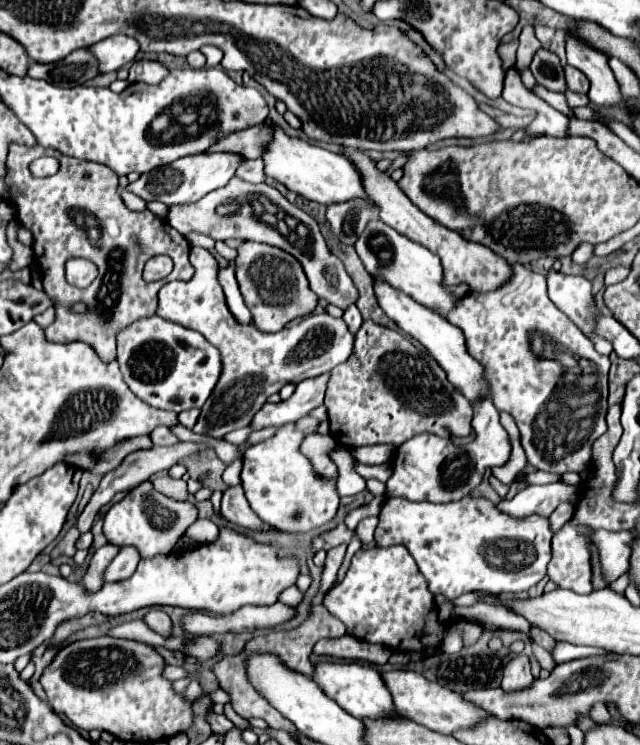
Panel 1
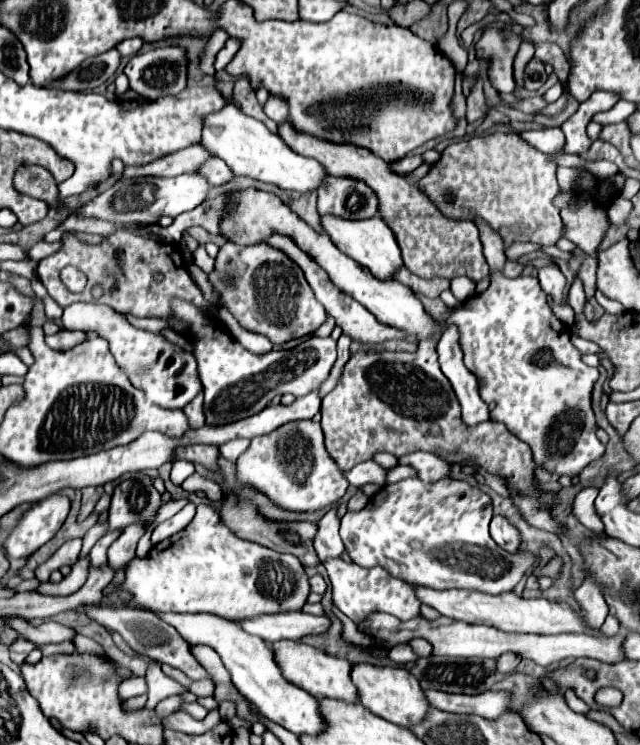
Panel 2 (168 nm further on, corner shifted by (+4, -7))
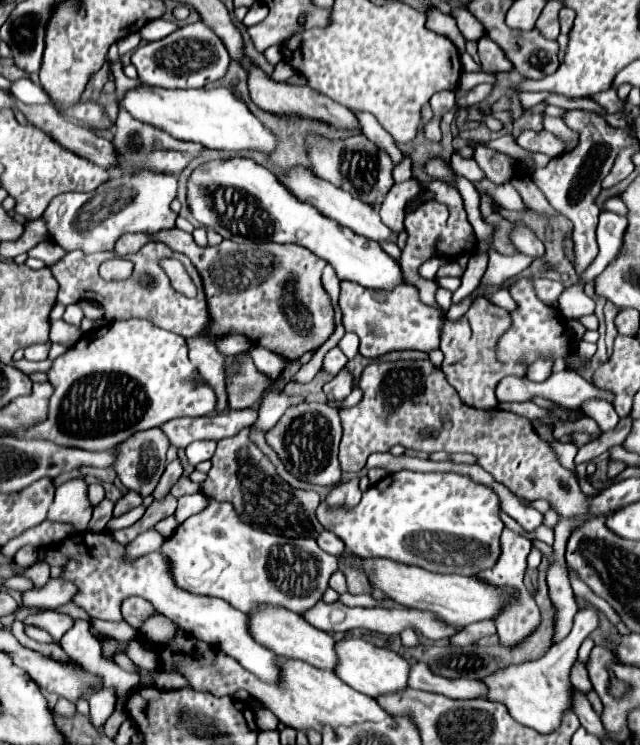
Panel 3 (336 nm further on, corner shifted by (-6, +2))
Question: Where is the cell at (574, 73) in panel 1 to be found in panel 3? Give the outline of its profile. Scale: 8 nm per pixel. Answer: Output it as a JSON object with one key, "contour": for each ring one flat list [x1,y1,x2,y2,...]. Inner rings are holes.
{"contour":[[523,92,523,94,519,94,519,104,523,110,529,110,529,108,541,104,547,96,549,96,549,92]]}

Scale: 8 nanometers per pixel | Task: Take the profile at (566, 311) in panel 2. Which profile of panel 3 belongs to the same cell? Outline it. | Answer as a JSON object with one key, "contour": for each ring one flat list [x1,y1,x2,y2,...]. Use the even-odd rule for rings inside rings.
{"contour":[[531,278,531,282,535,284,535,292,539,292,539,298,545,304,553,304,559,298,559,294,563,292,563,284,549,280,549,278]]}

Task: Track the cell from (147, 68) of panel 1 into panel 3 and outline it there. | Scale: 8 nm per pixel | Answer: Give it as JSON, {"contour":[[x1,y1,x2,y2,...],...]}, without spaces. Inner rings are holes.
{"contour":[[203,22,187,24,179,28,179,32,169,34,157,42,141,44,131,54,131,64,137,68,139,80,149,86,161,88,203,88,209,82,215,82,227,74,229,54,219,36]]}

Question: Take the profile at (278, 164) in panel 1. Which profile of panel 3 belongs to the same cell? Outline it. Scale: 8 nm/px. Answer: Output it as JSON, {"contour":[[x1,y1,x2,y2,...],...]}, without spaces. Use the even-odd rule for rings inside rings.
{"contour":[[139,84,139,88,127,90,119,102,121,108,131,112,135,120,143,120,177,140,199,142,207,148,217,150,257,150,271,152,275,148,275,138,271,132,249,112,249,108,235,98,229,88,159,88]]}

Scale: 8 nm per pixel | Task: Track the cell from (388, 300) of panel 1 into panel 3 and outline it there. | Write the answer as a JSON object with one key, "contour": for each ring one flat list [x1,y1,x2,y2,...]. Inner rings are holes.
{"contour":[[251,158,213,160,213,162,207,162,207,164,201,164,199,168,195,168,187,180,187,204,189,204,193,218,201,226,211,228,217,234,221,234,223,238,235,240,239,244,241,242,277,242,277,244,295,242,299,246,309,248,313,254,317,254,325,262,329,262,335,268,339,280,351,280,361,286,379,288,379,290,393,290,395,286,403,284,399,264,389,254,385,254,381,250,381,246,375,244,375,240,367,240,367,238,351,232,349,228,343,228,335,220,325,218,311,204,299,202,295,196,291,196,285,190,285,186,277,180,277,176,273,172,259,166]]}

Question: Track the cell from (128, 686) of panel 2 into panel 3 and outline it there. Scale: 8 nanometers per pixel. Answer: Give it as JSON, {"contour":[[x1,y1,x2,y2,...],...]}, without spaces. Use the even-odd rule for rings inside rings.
{"contour":[[103,688,103,692,97,692,89,698,89,720,95,728,105,726,107,718,113,714,115,710,115,690,113,688]]}

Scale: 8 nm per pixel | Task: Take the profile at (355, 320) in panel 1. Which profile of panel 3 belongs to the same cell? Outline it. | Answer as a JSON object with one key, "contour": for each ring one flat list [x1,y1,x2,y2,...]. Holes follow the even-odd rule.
{"contour":[[343,370,343,372,339,372,331,382,325,384,323,392,325,392,325,396,327,396,329,400,341,402,341,400,345,400,345,398,351,394,351,390,353,390,351,382,353,382,351,374,349,374,347,370]]}

